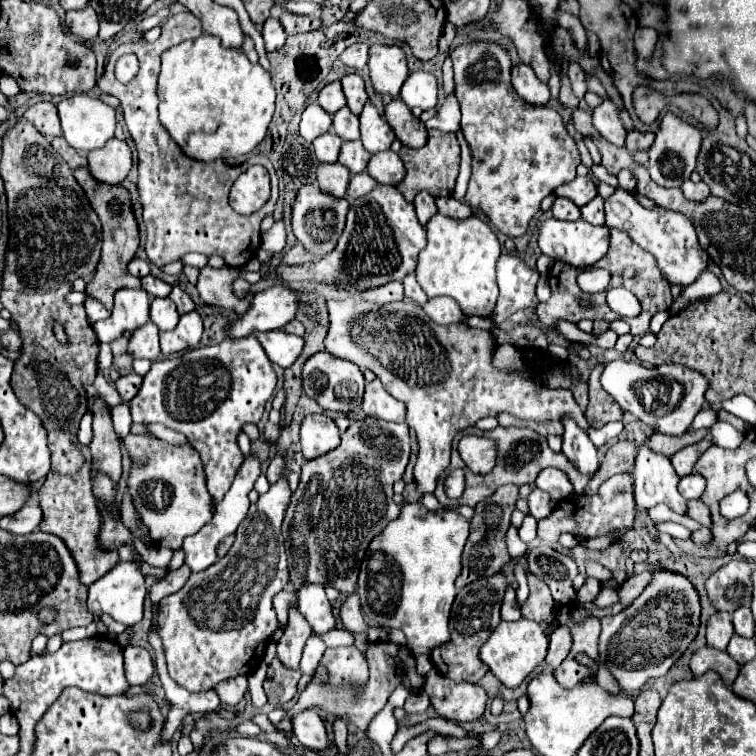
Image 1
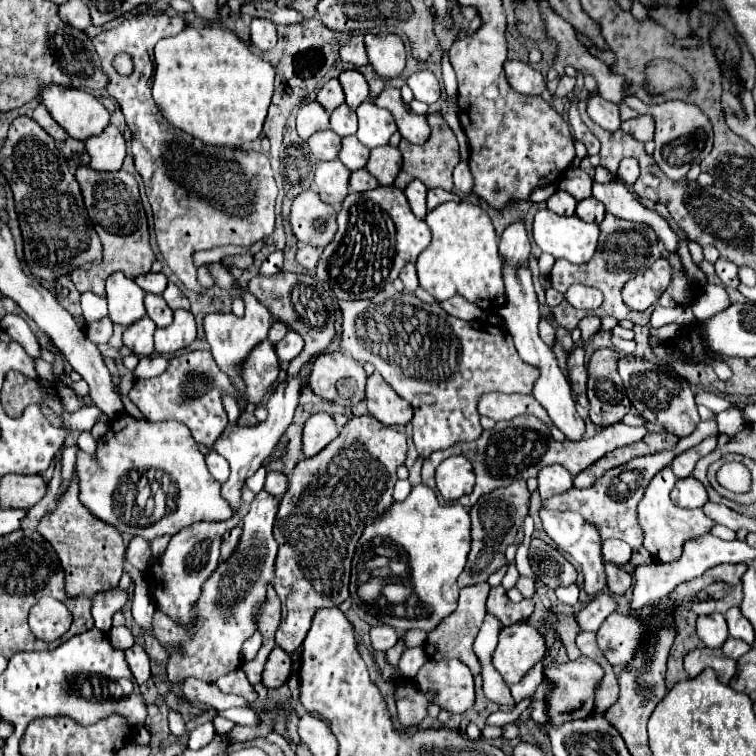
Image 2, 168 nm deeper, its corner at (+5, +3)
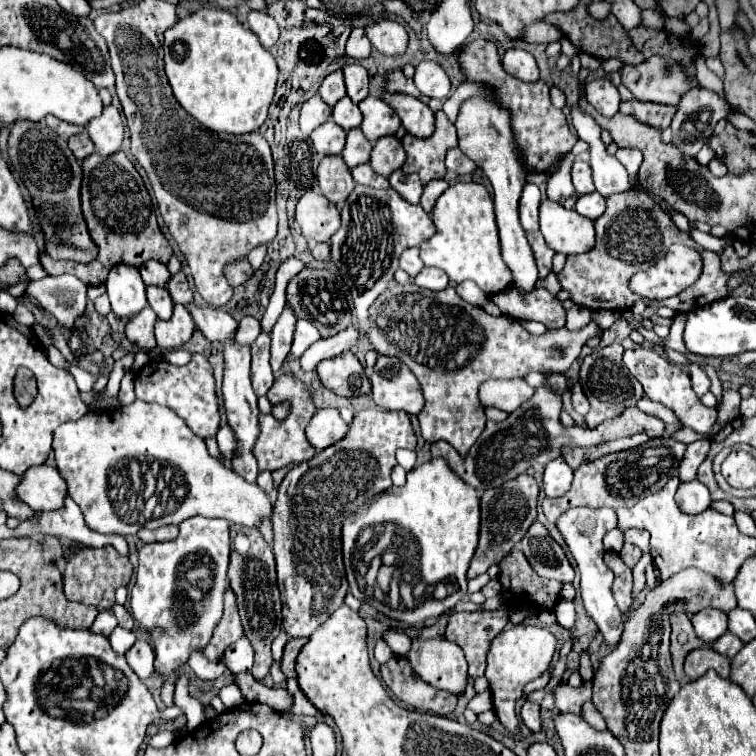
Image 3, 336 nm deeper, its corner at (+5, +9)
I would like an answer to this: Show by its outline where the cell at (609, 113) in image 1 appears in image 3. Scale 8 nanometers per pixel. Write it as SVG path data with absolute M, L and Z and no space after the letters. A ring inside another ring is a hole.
M593 79L591 83L585 83L585 97L605 117L611 117L619 111L619 91L609 79Z

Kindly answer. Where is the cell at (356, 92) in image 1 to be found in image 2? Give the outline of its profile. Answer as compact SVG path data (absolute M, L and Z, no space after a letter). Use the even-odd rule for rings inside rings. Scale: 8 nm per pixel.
M349 69L339 75L339 81L345 91L345 103L349 105L349 109L355 111L369 97L369 85L367 85L365 77L359 71Z

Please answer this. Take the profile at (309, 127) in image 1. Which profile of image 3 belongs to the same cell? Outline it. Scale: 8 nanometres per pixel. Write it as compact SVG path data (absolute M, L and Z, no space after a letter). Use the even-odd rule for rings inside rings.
M313 95L301 107L301 119L299 119L301 131L305 135L309 135L315 127L319 127L321 123L329 121L329 117L331 117L331 107L319 95Z

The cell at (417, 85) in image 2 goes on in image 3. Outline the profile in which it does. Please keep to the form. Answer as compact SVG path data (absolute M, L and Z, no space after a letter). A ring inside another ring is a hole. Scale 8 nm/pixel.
M421 61L415 67L415 85L417 89L433 99L447 99L451 93L451 81L441 65L435 61Z

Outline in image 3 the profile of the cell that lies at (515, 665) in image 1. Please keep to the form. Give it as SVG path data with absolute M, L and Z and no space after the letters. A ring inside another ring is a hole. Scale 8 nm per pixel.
M515 625L509 631L501 631L493 639L491 651L487 655L485 677L489 679L489 691L493 695L495 715L511 735L521 733L521 721L517 717L515 705L523 697L525 683L541 677L543 673L547 673L551 669L551 659L553 659L555 651L557 651L557 637L547 627Z

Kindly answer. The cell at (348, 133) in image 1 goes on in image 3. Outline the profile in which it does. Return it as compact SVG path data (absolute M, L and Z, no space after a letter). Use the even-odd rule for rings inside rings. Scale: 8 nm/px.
M343 97L335 107L333 107L333 121L343 127L343 129L353 129L353 127L359 127L361 125L361 111L355 103L351 103L349 97Z

